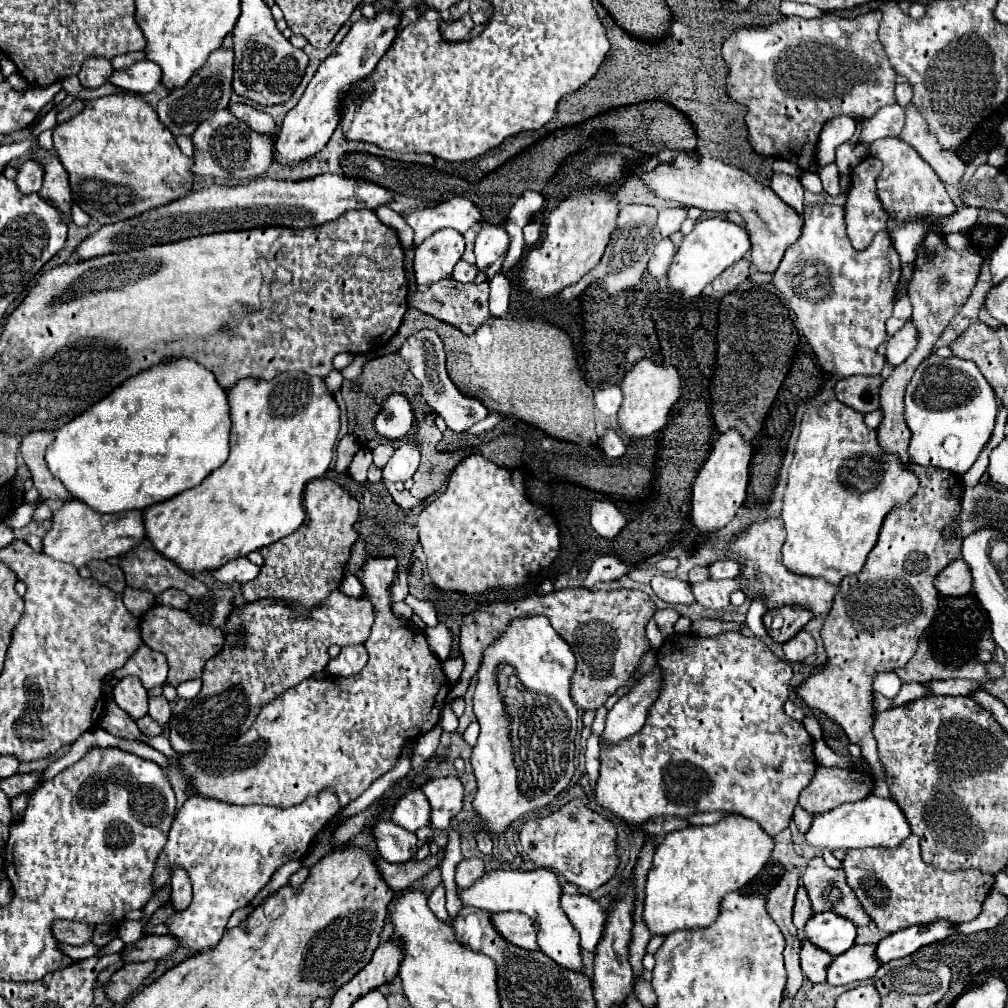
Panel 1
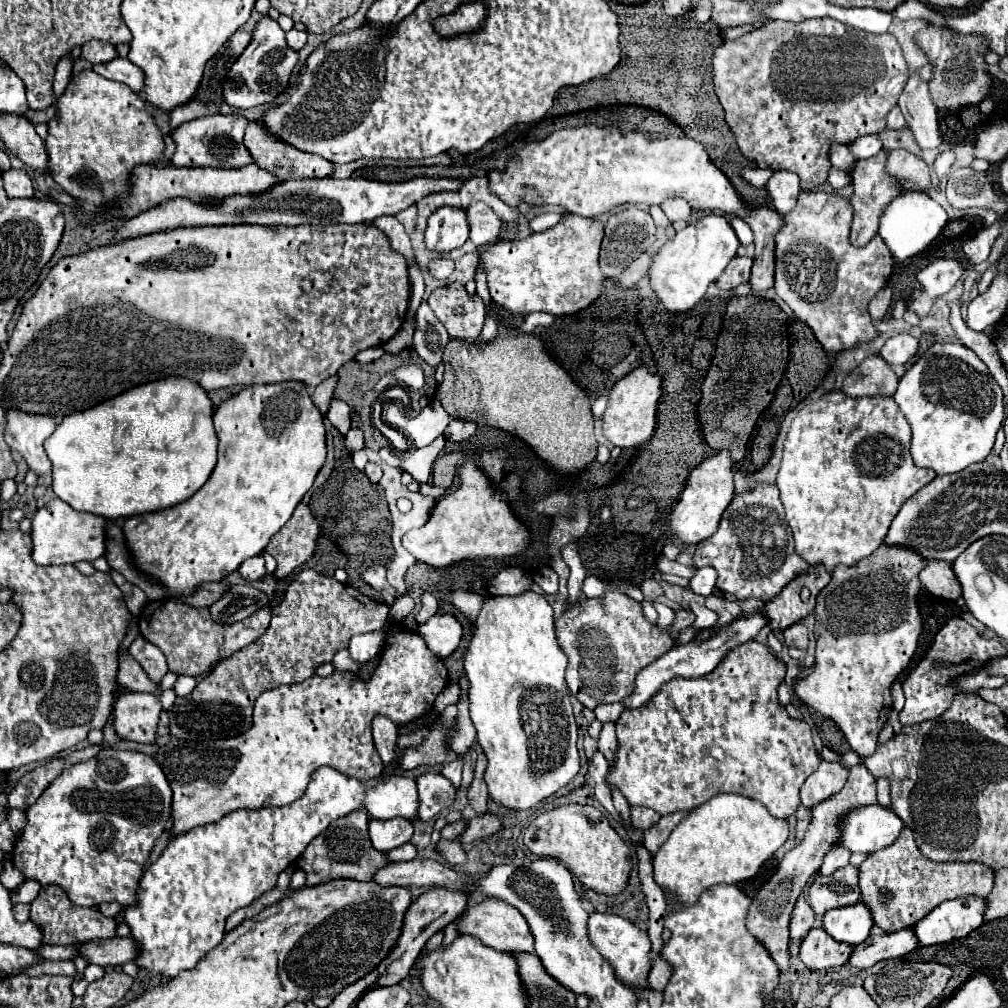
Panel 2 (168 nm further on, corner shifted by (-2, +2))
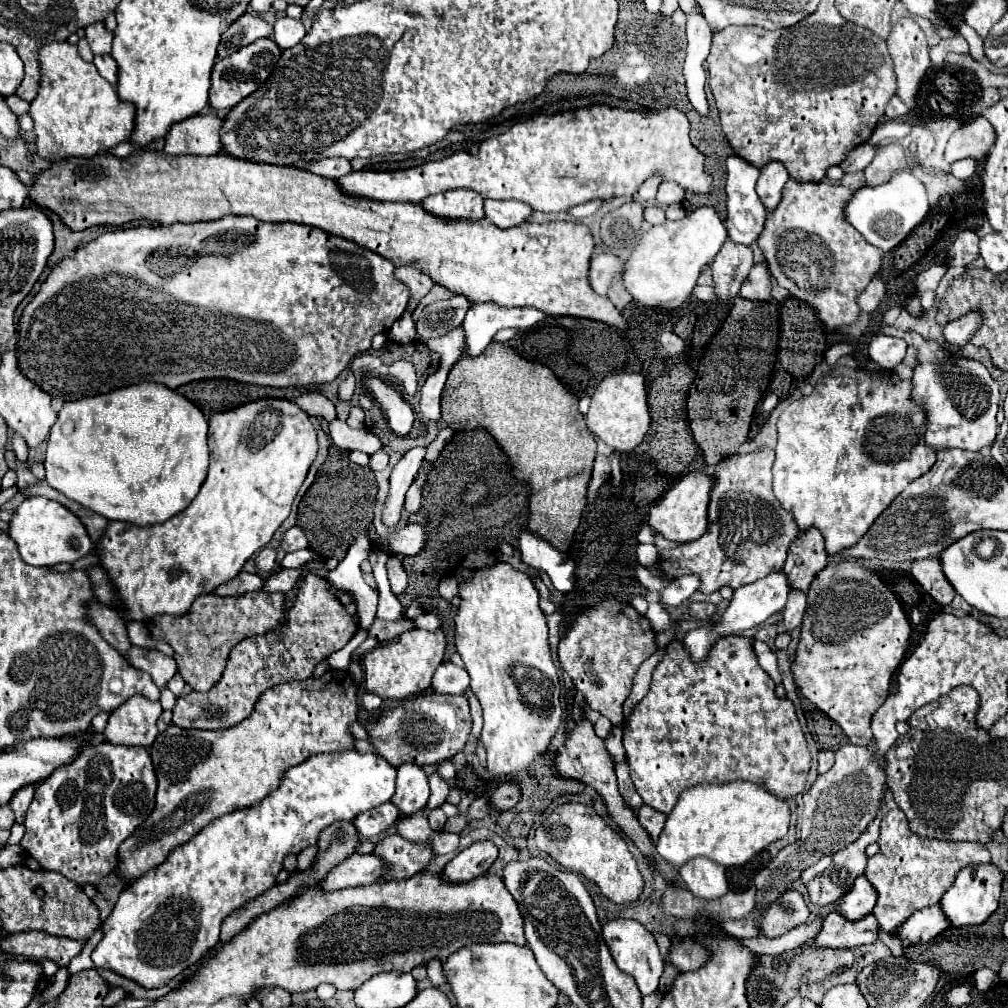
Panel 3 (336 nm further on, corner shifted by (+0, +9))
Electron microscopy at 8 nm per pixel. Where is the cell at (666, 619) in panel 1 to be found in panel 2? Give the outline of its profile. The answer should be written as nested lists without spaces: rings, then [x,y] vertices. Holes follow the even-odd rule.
[[[679,610],[679,612],[675,612],[675,622],[673,622],[669,634],[675,638],[679,634],[679,630],[689,628],[693,624],[693,620],[695,620],[695,614],[691,610]]]

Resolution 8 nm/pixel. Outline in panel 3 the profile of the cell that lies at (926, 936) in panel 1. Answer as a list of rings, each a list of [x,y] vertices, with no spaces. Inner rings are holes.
[[[991,865],[991,867],[967,867],[967,869],[959,871],[955,885],[939,901],[939,907],[941,907],[943,915],[947,917],[949,925],[963,927],[963,925],[985,923],[987,917],[997,909],[999,895],[1001,895],[1001,881],[1003,881],[1003,875],[999,875],[999,869],[995,865]]]

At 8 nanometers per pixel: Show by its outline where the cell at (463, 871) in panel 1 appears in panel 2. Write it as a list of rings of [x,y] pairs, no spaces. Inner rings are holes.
[[[439,840],[435,846],[433,846],[437,852],[441,852],[441,856],[451,864],[463,864],[465,862],[465,850],[461,848],[461,844],[457,840]]]

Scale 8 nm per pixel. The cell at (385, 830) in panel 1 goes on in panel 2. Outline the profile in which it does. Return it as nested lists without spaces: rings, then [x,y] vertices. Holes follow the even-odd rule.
[[[393,818],[393,820],[369,820],[369,838],[373,842],[373,848],[379,852],[393,850],[405,842],[409,842],[413,836],[413,824],[405,818]]]

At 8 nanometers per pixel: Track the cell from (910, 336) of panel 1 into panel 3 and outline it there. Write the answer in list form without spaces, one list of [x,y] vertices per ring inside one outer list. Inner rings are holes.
[[[877,335],[869,343],[869,357],[887,369],[893,369],[895,365],[899,365],[905,357],[905,351],[907,351],[905,339],[897,339],[897,337]]]

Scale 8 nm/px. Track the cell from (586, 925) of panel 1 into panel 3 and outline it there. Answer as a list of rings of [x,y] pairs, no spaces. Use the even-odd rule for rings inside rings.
[[[613,919],[609,921],[607,925],[603,925],[603,939],[617,963],[617,967],[623,971],[623,973],[629,973],[633,975],[641,995],[651,995],[657,991],[657,985],[659,985],[659,977],[663,973],[663,957],[659,953],[659,947],[653,939],[653,935],[639,923],[639,921],[633,921],[633,919]]]

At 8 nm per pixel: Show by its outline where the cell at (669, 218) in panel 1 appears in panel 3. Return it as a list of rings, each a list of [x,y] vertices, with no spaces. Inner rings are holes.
[[[647,179],[647,183],[643,183],[643,185],[639,187],[639,199],[643,199],[643,201],[653,201],[659,183],[661,183],[659,179]]]

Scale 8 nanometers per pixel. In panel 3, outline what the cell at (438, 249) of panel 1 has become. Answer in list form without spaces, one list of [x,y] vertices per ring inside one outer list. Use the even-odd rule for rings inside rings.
[[[455,189],[439,195],[431,195],[421,201],[423,209],[439,219],[463,219],[463,221],[479,221],[483,219],[483,197],[475,191]]]

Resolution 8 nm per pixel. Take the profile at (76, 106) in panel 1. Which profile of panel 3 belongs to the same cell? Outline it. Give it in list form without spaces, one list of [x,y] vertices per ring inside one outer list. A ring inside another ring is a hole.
[[[11,95],[11,97],[7,97],[7,103],[9,103],[9,107],[11,107],[11,111],[15,113],[15,115],[25,115],[27,111],[29,111],[29,103],[27,101],[23,101],[23,99],[19,99],[17,95]]]

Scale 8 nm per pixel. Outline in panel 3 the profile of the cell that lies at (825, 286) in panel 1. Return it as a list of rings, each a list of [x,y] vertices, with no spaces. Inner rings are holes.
[[[789,179],[779,207],[767,215],[765,229],[757,239],[775,281],[793,297],[815,307],[827,329],[853,325],[861,317],[863,311],[857,299],[879,271],[883,259],[883,251],[867,243],[847,223],[845,205],[851,195],[839,183],[799,183]]]

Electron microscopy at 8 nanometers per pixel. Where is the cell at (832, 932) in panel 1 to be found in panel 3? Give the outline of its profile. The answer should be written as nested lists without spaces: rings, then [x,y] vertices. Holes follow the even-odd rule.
[[[861,875],[853,889],[843,895],[837,903],[835,903],[835,911],[839,911],[841,917],[845,917],[847,921],[861,921],[863,917],[867,917],[873,907],[875,907],[875,889],[871,887],[871,883]]]

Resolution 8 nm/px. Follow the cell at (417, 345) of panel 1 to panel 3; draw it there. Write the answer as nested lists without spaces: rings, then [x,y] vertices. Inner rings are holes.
[[[463,295],[427,305],[423,309],[423,313],[419,315],[417,335],[427,341],[427,339],[435,339],[435,337],[441,337],[441,335],[453,331],[455,327],[459,327],[463,323],[463,317],[469,307],[471,307],[471,303]]]

